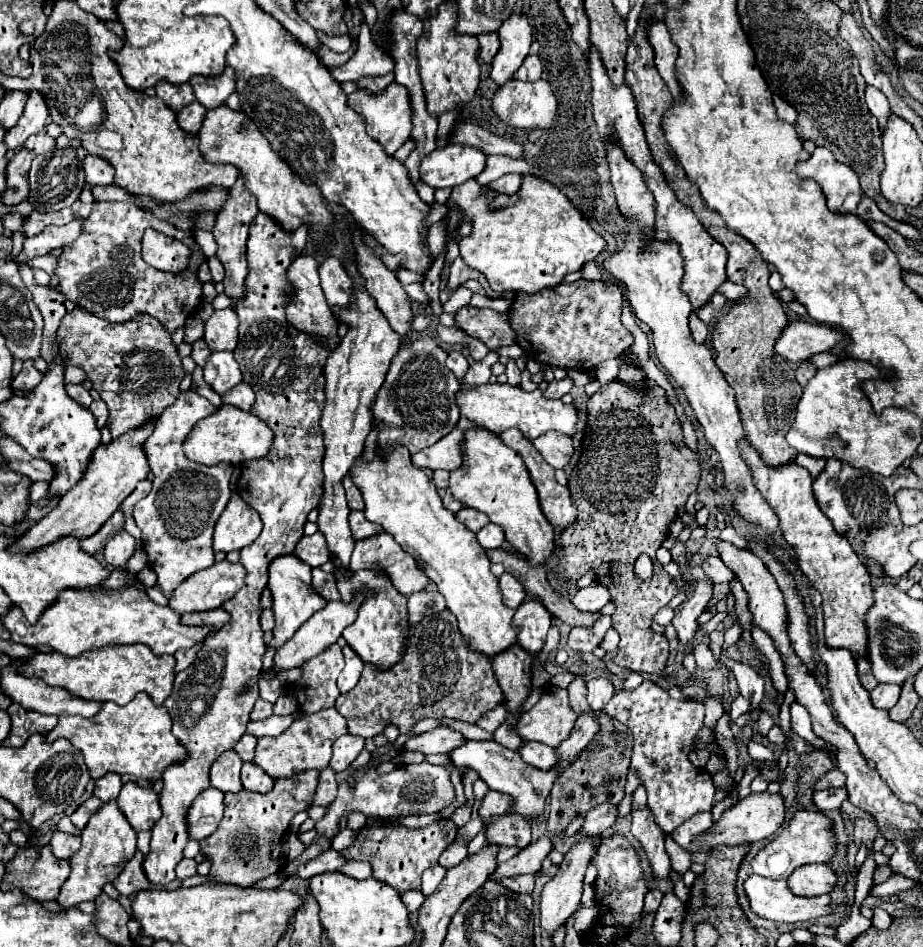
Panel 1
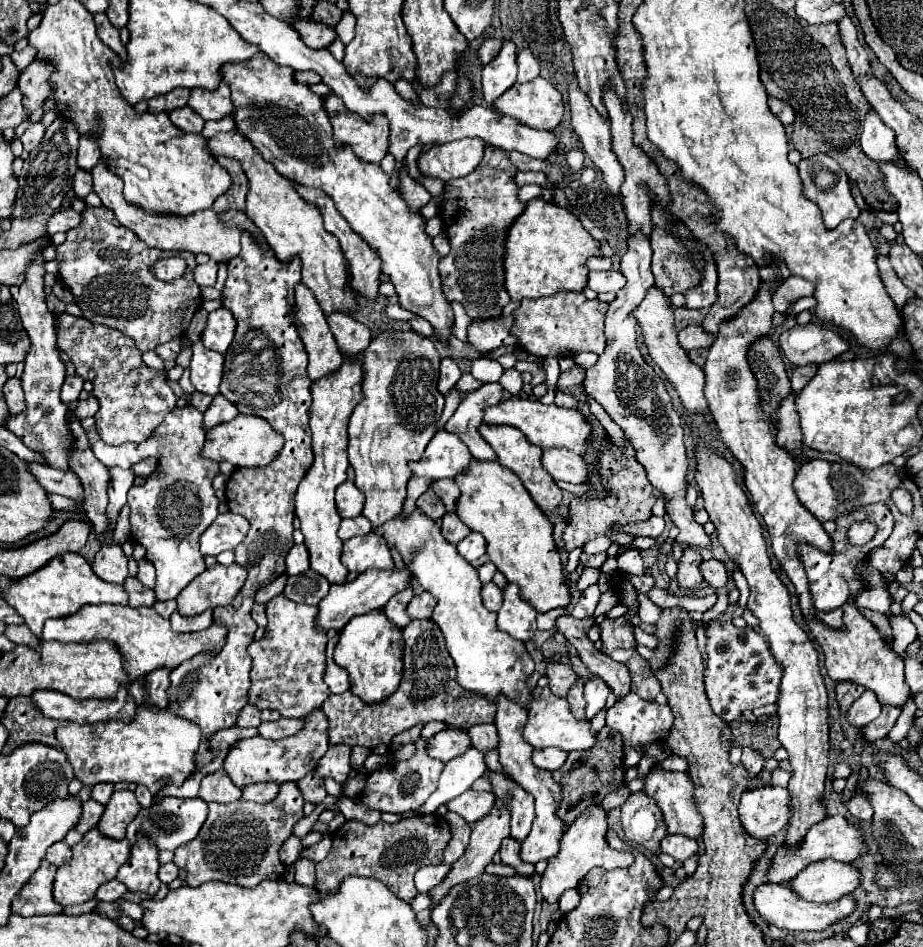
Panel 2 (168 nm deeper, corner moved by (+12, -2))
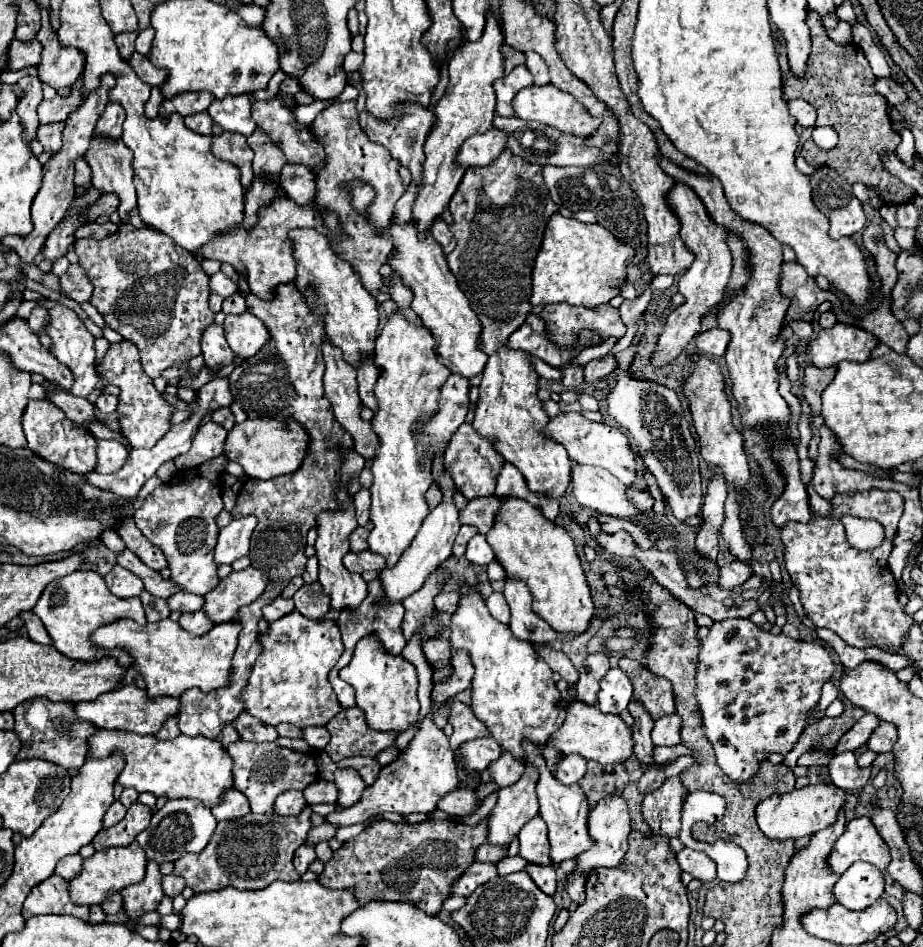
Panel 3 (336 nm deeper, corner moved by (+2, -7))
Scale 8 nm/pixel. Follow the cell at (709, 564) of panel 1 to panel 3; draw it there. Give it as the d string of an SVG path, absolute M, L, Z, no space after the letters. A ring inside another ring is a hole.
M734 560L734 562L720 568L720 582L718 584L724 590L732 590L736 586L742 586L752 574L754 572L752 572L752 568L748 564Z

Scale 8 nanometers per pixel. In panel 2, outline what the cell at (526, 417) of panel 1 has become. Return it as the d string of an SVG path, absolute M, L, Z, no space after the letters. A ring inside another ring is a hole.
M510 397L498 405L490 405L484 411L484 423L492 425L512 425L520 429L526 439L542 449L546 447L566 447L574 453L584 453L584 441L590 435L590 425L578 409L564 409L558 405L544 405L538 399L520 399Z

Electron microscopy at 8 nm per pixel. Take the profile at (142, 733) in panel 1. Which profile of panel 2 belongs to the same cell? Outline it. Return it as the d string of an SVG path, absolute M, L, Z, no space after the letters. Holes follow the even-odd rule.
M138 705L130 723L112 719L94 725L64 723L56 729L56 739L82 785L92 787L96 783L132 781L136 785L146 785L152 793L158 793L166 783L182 785L182 781L190 777L200 737L198 725L172 715L168 709L162 711L160 707L148 705Z

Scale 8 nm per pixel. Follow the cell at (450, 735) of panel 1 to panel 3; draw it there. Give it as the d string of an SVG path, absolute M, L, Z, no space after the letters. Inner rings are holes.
M490 736L488 738L476 738L476 740L470 740L466 742L456 758L468 768L468 770L486 770L494 760L498 760L502 756L502 748L500 744L496 744L496 740L492 740Z

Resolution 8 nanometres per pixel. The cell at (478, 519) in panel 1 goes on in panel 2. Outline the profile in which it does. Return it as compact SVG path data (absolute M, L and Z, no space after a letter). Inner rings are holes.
M446 513L440 521L440 527L442 527L442 535L450 541L450 543L460 543L466 535L472 533L472 529L468 525L464 525L456 513Z

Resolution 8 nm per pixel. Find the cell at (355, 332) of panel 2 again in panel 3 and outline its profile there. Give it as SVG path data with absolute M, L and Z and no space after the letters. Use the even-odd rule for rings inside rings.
M370 356L370 360L364 360L358 368L358 386L360 386L362 404L366 408L370 408L372 412L376 412L376 396L374 396L376 380L378 380L378 372L376 372L376 366L372 364L372 356Z

